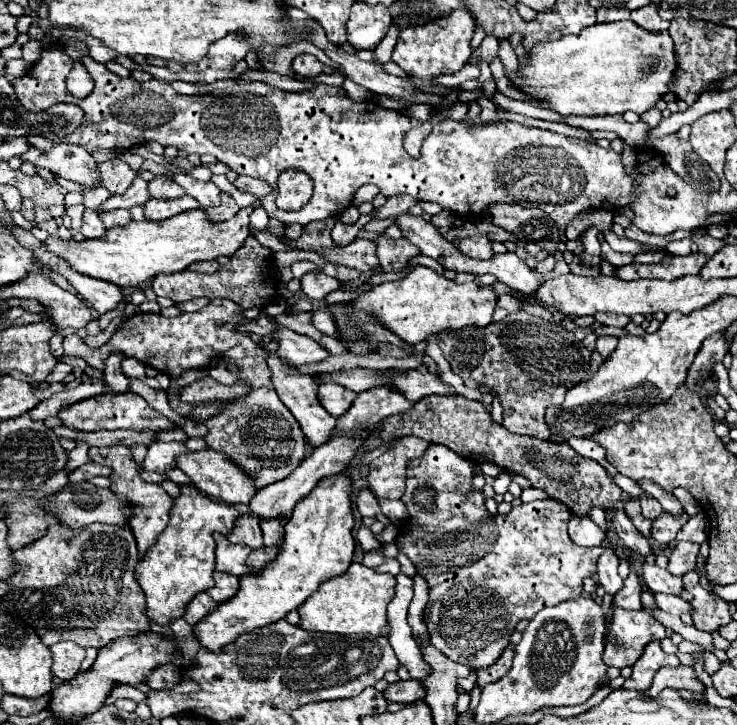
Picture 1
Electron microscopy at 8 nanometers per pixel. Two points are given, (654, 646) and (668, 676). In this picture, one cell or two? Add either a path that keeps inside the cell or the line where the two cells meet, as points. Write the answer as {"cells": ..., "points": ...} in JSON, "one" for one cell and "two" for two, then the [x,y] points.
{"cells":"two","points":[[646,692],[649,690],[649,687],[651,687],[653,677],[659,669],[662,669],[666,666],[679,666],[680,664]]}

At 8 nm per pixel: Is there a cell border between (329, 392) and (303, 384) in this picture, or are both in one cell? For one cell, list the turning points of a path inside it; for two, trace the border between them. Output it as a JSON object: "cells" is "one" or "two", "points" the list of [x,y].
{"cells":"two","points":[[320,382],[317,393],[319,403],[321,403],[323,409],[327,410],[327,413],[329,415],[333,415],[333,417],[336,418]]}

